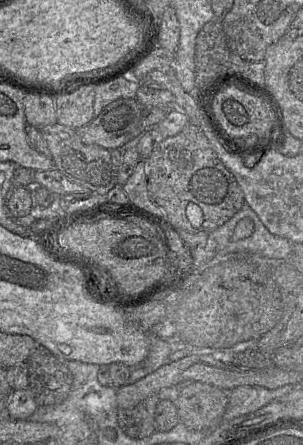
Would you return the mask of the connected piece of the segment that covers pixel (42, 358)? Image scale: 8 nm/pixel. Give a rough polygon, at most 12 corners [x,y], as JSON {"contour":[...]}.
{"contour":[[37,345],[26,360],[28,390],[38,406],[69,395],[65,361]]}

